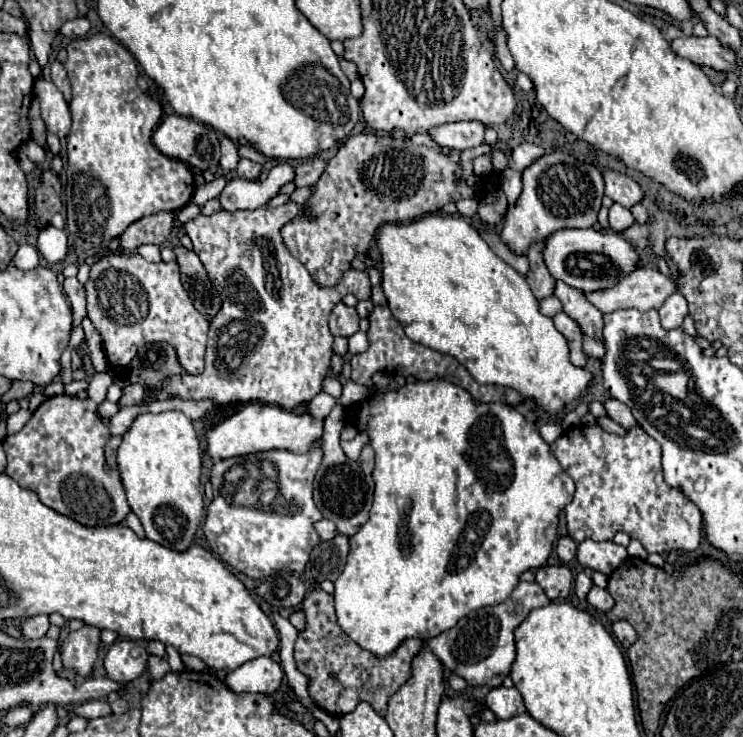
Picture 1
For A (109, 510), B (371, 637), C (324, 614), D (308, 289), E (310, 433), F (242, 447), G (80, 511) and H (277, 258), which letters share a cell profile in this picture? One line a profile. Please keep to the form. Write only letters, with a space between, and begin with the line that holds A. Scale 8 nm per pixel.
A G
B
C
D H
E F

